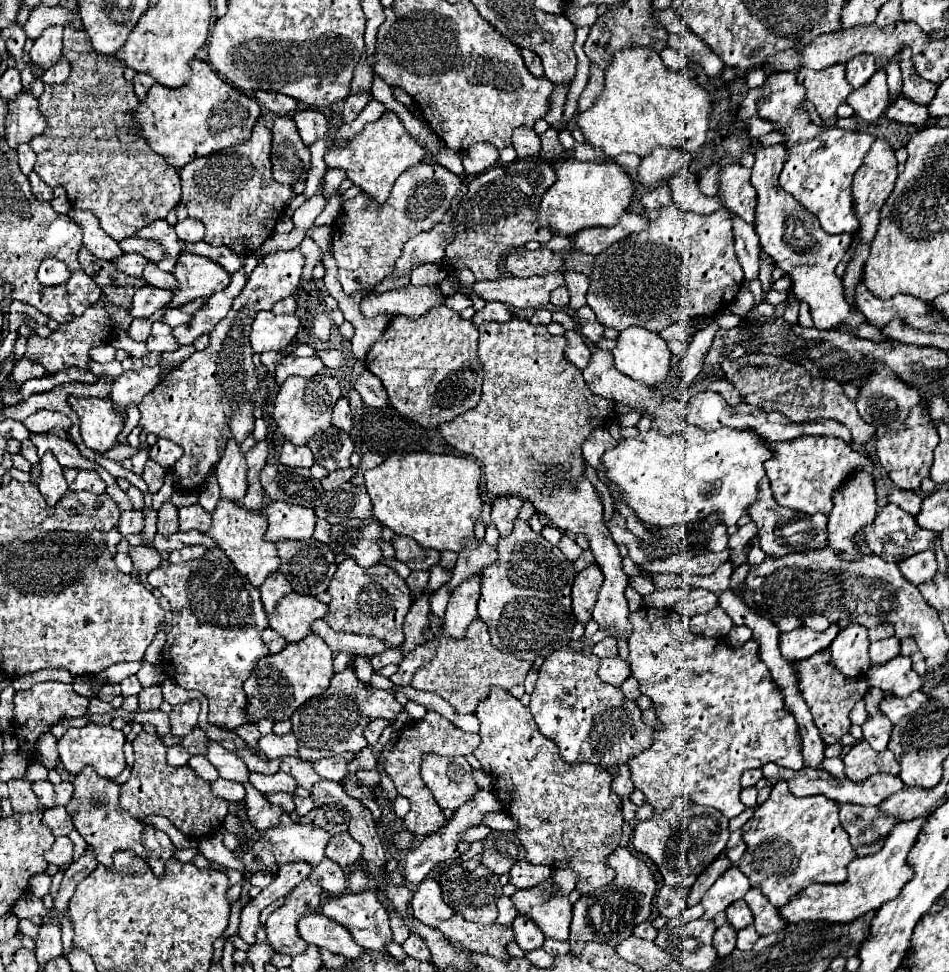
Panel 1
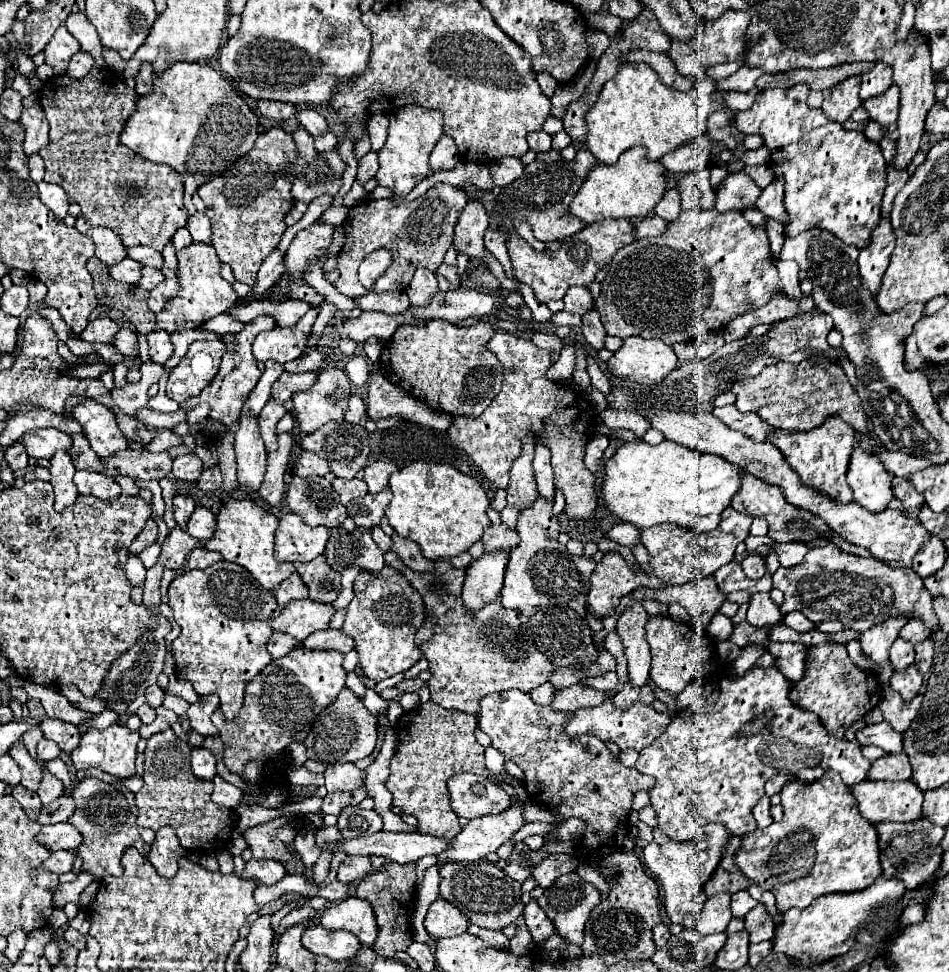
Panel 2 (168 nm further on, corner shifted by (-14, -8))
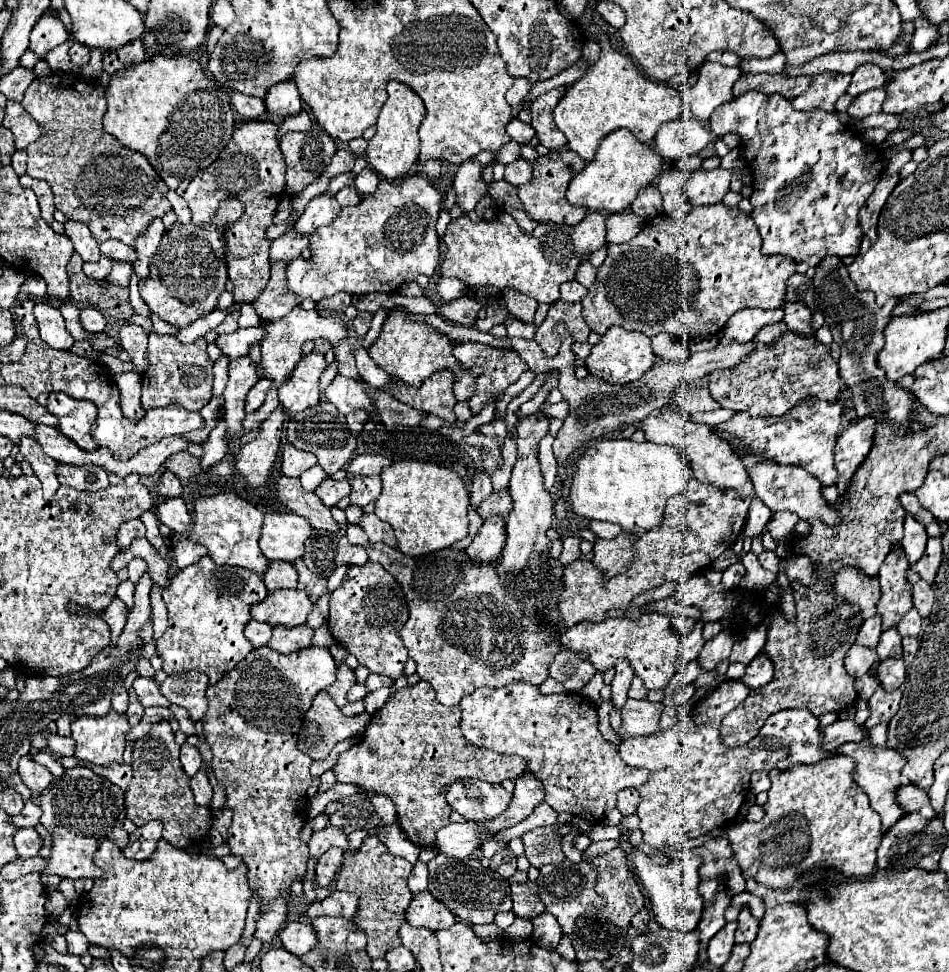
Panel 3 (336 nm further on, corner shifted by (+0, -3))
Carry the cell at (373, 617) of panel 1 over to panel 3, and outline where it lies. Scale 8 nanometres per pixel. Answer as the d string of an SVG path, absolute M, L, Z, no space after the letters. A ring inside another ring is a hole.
M367 562L363 566L349 566L341 586L331 594L329 606L327 626L333 638L353 654L361 666L367 666L373 674L389 676L391 680L405 674L403 666L409 656L399 632L409 618L409 608L401 586L381 564Z

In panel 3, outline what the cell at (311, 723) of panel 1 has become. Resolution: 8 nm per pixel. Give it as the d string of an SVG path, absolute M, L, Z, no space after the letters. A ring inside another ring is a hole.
M323 690L315 696L313 706L303 720L297 742L299 750L313 760L325 760L337 742L363 732L369 720L369 714L361 714L355 718L343 716L333 698Z

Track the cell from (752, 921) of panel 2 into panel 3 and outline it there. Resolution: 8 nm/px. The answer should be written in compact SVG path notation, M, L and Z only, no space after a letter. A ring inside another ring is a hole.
M747 906L741 910L741 914L737 918L737 924L739 924L739 928L735 932L735 942L737 944L751 944L755 940L755 936L757 936L759 920L751 916L751 912L749 912Z

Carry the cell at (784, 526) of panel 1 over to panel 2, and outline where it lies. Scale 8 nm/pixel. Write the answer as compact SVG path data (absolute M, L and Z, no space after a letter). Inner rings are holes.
M753 475L743 477L741 491L731 501L731 507L735 511L743 513L743 515L765 519L767 525L769 525L769 537L775 539L777 543L805 543L809 549L821 547L821 545L829 543L829 539L825 539L825 537L827 537L827 533L831 529L829 529L829 525L823 525L821 517L815 517L807 509L799 509L799 507L791 505L783 497L783 489L779 489L777 485L765 483L765 481L757 479L757 477L753 477Z

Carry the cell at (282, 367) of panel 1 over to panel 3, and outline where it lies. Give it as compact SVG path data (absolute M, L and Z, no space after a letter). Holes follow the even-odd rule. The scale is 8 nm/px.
M261 378L251 390L249 390L249 394L247 394L247 400L245 400L245 412L255 412L261 404L263 404L263 400L265 400L265 394L269 392L269 388L271 388L273 384L267 380L267 378Z

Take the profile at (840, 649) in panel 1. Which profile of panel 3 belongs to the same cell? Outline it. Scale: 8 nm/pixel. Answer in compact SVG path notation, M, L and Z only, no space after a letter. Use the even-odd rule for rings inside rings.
M903 548L891 550L881 564L879 582L883 594L877 604L877 614L883 616L883 628L897 626L899 620L913 608L907 570L909 570L909 560Z

